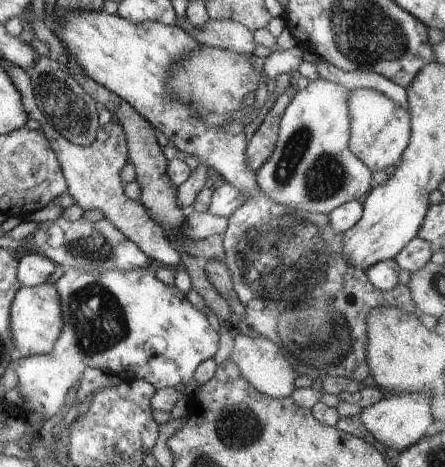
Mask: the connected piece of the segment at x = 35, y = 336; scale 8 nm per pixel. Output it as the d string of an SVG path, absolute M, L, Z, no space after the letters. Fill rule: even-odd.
M44 283L37 287L21 286L11 302L10 316L16 357L50 353L65 323L57 286L54 283Z

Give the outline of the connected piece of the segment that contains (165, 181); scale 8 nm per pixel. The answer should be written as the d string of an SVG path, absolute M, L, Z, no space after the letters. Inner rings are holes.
M68 56L67 72L72 78L91 96L101 108L107 108L112 115L118 118L123 128L128 147L129 161L135 166L137 181L141 187L139 201L149 210L150 216L162 225L167 232L172 229L177 231L185 221L187 211L184 210L177 201L177 188L167 175L168 160L163 155L163 148L156 141L155 128L128 102L123 101L117 94L110 92L105 86L94 82L89 76L84 74L82 67L73 56Z

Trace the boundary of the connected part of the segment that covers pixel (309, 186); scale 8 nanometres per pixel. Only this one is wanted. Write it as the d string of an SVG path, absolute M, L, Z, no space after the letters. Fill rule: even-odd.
M318 78L292 93L290 104L286 107L279 122L279 135L274 152L256 171L259 189L275 203L287 206L290 210L304 213L329 214L337 206L348 201L362 200L375 185L369 169L349 147L351 135L351 116L349 96L352 91L341 84Z

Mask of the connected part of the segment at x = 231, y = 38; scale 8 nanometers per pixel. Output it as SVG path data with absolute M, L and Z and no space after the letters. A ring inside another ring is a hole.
M176 16L174 26L186 31L202 45L225 48L241 55L252 56L257 44L253 32L234 21L208 18L206 24L195 27L187 17Z

